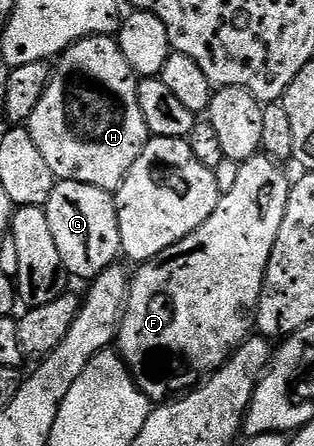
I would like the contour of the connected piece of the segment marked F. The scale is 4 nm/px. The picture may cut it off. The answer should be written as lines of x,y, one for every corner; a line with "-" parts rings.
265,153
256,154
248,162
241,164
236,173
236,185
233,189
221,192
218,207
212,213
212,217
208,217
208,221
204,221
204,225
200,225
200,229
188,233
188,237
184,237
176,245
164,249
164,253
160,253
156,258
141,264
133,272
130,280
130,294
126,296
126,309
122,313
122,324
118,327
116,350
125,360
126,367
131,371
138,387
145,392
151,401
169,401
185,395
187,391
199,386
203,377
217,371
241,347
245,339
251,338
252,332
255,330
254,317
258,314
258,302
262,292
262,282
266,276
266,266
272,257
272,249
276,245
280,225
284,225
284,213
288,209
288,201
290,200
292,179
291,176
288,177
282,172
282,167
281,162
271,159

